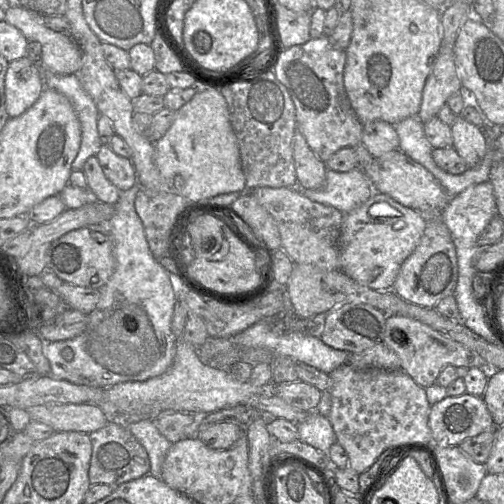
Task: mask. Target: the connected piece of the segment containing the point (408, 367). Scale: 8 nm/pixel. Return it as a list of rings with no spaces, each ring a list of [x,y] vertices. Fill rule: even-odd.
[[[386,315],[382,343],[398,356],[400,369],[423,388],[435,384],[441,370],[448,365],[455,367],[463,366],[466,368],[480,367],[488,370],[484,359],[476,352],[428,325],[406,316]]]

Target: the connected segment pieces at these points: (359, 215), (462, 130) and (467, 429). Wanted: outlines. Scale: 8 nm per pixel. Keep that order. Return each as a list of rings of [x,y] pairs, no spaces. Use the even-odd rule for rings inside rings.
[[[375,191],[363,204],[343,214],[340,270],[373,290],[391,291],[402,263],[418,245],[426,224],[427,216]]]
[[[457,116],[451,131],[452,147],[465,160],[468,168],[476,166],[488,150],[488,140],[483,129]]]
[[[467,392],[461,396],[446,396],[430,408],[429,427],[436,446],[459,446],[466,438],[475,437],[494,426],[483,398]]]

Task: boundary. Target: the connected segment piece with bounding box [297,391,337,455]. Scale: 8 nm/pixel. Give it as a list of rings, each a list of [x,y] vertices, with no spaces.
[[[329,391],[322,396],[315,411],[297,425],[298,439],[328,455],[330,447],[337,441],[328,419],[332,401]]]

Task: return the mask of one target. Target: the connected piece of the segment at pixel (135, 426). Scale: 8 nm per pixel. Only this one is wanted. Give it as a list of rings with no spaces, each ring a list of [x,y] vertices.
[[[140,420],[125,425],[147,451],[149,474],[160,478],[164,459],[172,443],[158,431],[153,420]]]

